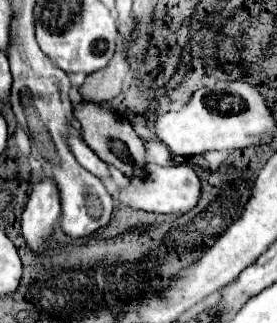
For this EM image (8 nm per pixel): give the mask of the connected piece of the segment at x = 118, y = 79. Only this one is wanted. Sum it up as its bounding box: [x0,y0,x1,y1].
[79,47,129,103]

